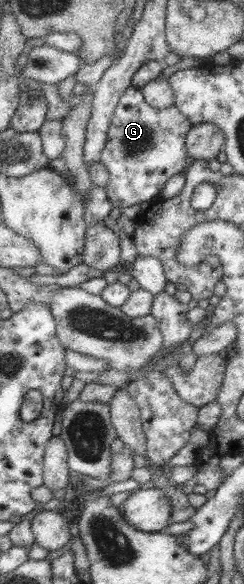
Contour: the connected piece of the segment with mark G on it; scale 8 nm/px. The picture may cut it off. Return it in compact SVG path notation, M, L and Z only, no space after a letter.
M129 85L118 98L113 116L107 131L106 143L98 162L103 164L109 173L109 181L105 187L107 201L112 207L127 208L141 202L152 202L159 199L163 184L173 174L181 173L190 161L184 140L191 128L189 119L183 116L176 106L156 109L144 101L138 86Z

